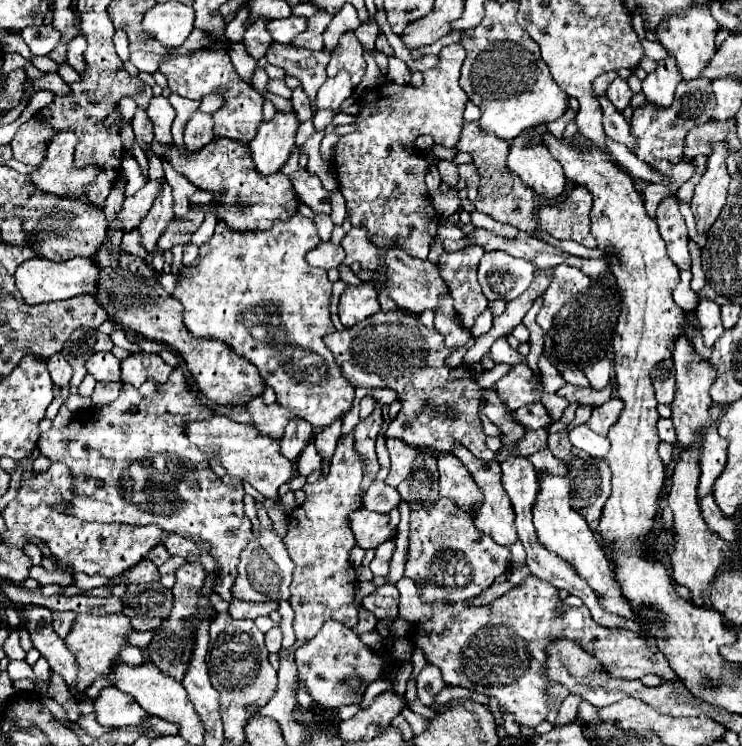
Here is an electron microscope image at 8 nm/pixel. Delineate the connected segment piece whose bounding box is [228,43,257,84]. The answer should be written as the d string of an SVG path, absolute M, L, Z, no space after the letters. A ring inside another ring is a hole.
M232 43L228 53L236 72L243 81L251 84L252 76L257 68L255 59L250 57L244 45L240 43Z

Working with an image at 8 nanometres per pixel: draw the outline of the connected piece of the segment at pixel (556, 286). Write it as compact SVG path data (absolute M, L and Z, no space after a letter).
M559 264L553 268L551 284L543 296L543 308L537 314L537 324L541 328L551 328L555 314L567 304L567 300L575 298L577 294L587 292L591 286L591 278L585 276L581 270L571 268L567 264Z

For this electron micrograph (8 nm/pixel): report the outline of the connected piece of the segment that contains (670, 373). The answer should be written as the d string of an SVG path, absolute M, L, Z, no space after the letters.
M661 360L653 372L651 380L655 386L655 398L659 404L671 404L675 398L675 366L673 360Z

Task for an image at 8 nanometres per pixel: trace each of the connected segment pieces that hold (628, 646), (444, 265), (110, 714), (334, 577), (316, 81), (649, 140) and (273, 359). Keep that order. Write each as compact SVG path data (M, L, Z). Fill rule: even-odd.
M529 576L527 580L521 582L521 586L511 588L507 594L495 598L489 604L473 606L465 602L433 602L425 604L419 594L419 584L409 578L401 578L397 584L399 588L398 614L403 616L403 620L413 624L413 634L415 636L425 636L425 638L411 638L413 646L419 646L423 650L423 656L429 664L437 666L443 674L443 680L451 680L451 686L463 686L471 692L481 692L499 702L499 706L515 716L515 722L519 726L529 726L535 728L539 722L543 722L549 714L549 676L547 676L547 644L555 640L573 640L581 648L585 648L587 654L597 658L601 664L601 670L609 674L611 678L621 678L621 680L635 680L641 678L643 674L657 674L663 680L675 680L675 672L667 664L667 658L663 654L651 656L647 652L647 644L639 640L633 632L625 628L605 628L599 626L593 618L587 606L575 608L575 606L565 606L563 600L557 594L557 588L551 588L551 584Z
M469 246L457 252L443 252L438 261L440 275L455 300L461 326L467 330L471 330L475 318L487 308L489 302L477 282L477 264L483 252L485 250L481 246Z
M115 686L103 688L99 698L95 698L95 714L97 722L107 728L123 728L123 726L145 726L149 724L149 714L125 692Z
M353 432L343 434L337 442L329 476L315 484L305 484L303 490L307 500L289 516L289 528L283 542L287 544L289 558L295 562L289 604L295 612L293 630L301 642L309 642L311 636L319 632L323 620L337 620L347 628L357 626L357 610L353 606L357 574L349 562L349 550L355 546L355 538L349 530L347 516L355 508L361 508L357 492L361 488L363 472L363 456L355 448Z
M273 42L273 48L265 56L267 56L269 64L283 68L285 74L297 78L301 82L303 90L307 92L309 100L315 98L319 84L323 84L323 80L327 80L325 66L329 60L329 52L325 52L325 50L315 52L315 50L295 48L291 44L279 46L277 42Z
M695 78L695 80L679 82L675 90L675 100L669 108L659 108L655 104L645 102L643 106L633 110L631 132L635 132L635 136L639 138L639 148L635 150L635 154L647 164L651 164L655 158L663 158L677 164L683 154L685 134L709 122L713 110L715 110L715 96L711 92L711 80Z
M299 212L289 214L285 220L277 220L269 230L231 230L219 220L213 236L199 248L199 260L179 276L179 286L173 296L183 304L183 322L193 336L227 342L239 356L257 366L263 382L275 390L277 402L283 408L309 422L317 422L317 428L325 428L353 406L355 388L341 374L331 350L323 344L325 332L329 334L335 330L329 310L333 282L325 270L311 268L305 262L305 254L319 242L313 222ZM268 302L275 304L281 330L287 332L289 344L319 354L325 366L331 368L331 378L317 380L317 386L295 382L285 372L281 346L257 342L251 336L241 322L241 314Z

